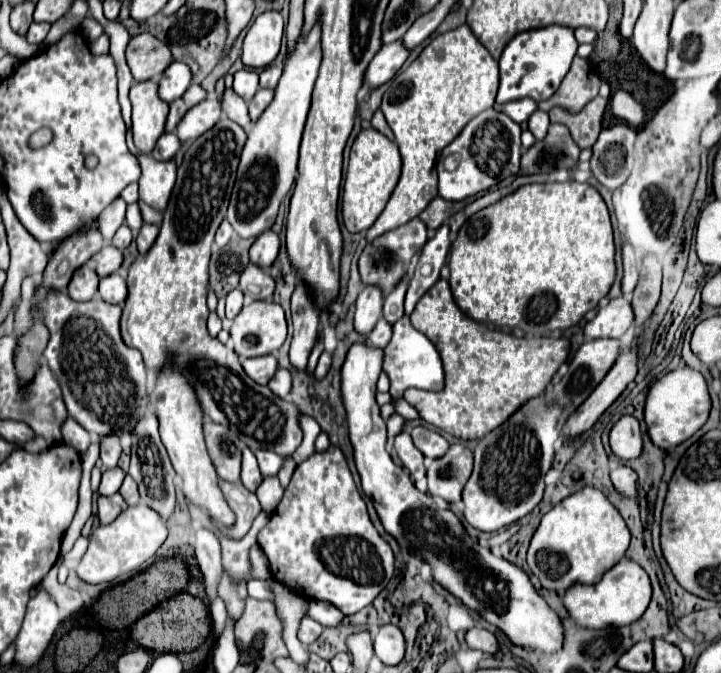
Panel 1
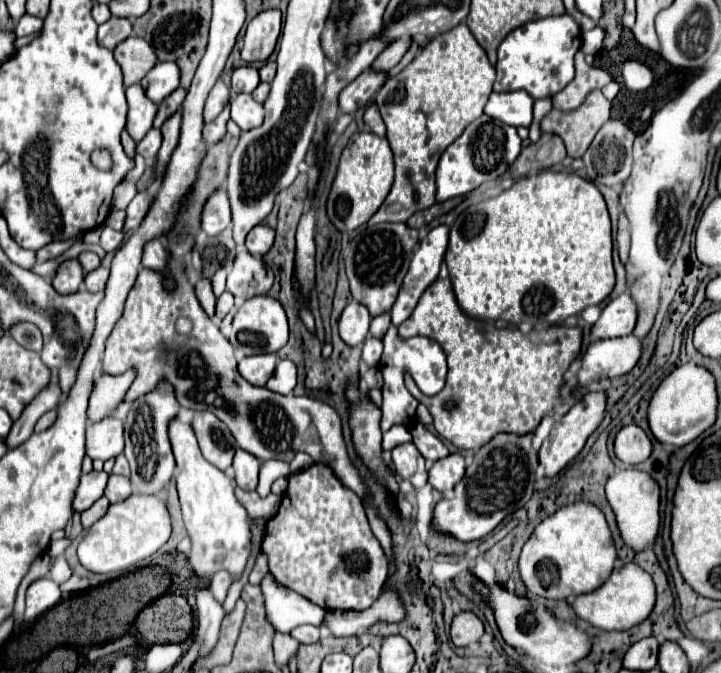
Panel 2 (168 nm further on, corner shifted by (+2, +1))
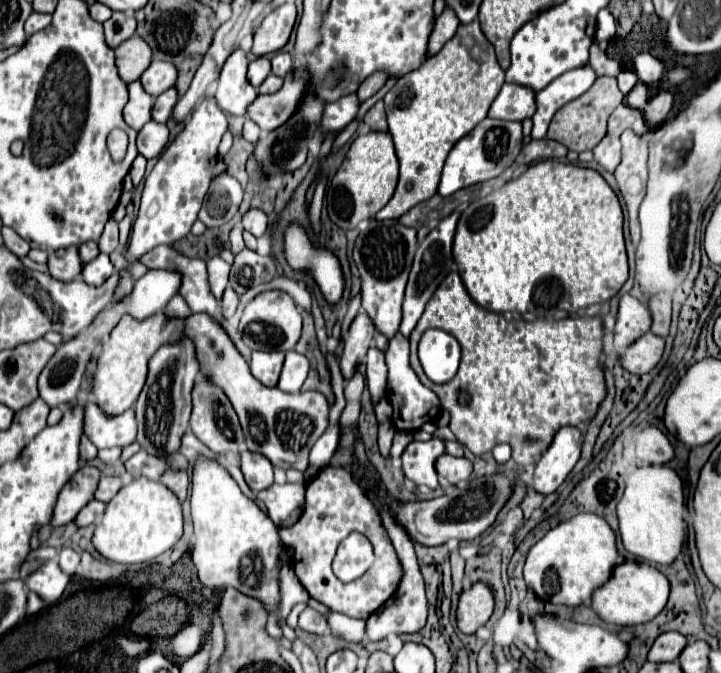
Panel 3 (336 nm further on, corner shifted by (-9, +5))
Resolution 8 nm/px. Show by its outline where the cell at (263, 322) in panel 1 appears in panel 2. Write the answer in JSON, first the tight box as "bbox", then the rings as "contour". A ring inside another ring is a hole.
{"bbox":[230,295,288,357],"contour":[[[268,295],[252,297],[244,301],[244,305],[234,315],[230,343],[242,357],[258,355],[258,353],[278,353],[288,343],[288,319],[280,301]]]}

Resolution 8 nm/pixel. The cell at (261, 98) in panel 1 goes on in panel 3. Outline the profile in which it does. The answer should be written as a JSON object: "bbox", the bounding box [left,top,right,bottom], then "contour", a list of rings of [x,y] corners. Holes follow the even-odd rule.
{"bbox":[259,75,283,93],"contour":[[[269,75],[269,77],[261,83],[259,93],[275,93],[275,91],[281,89],[281,85],[283,85],[283,79],[281,79],[281,77],[277,77],[277,75]]]}

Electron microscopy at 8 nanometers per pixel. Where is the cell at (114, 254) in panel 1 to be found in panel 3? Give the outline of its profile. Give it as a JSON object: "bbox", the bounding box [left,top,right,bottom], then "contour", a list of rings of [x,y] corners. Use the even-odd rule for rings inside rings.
{"bbox":[79,241,101,263],"contour":[[[87,241],[87,245],[81,245],[81,247],[79,247],[79,255],[81,255],[83,263],[93,261],[99,253],[101,253],[101,251],[99,251],[99,245],[97,245],[95,241]]]}

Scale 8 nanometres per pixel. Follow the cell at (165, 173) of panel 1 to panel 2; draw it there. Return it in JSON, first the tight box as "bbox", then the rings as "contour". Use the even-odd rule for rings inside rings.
{"bbox":[156,113,182,179],"contour":[[[174,113],[172,117],[168,117],[168,121],[164,121],[162,125],[162,147],[158,153],[158,167],[156,167],[156,179],[162,177],[172,151],[178,145],[178,137],[180,137],[180,117],[182,113]]]}

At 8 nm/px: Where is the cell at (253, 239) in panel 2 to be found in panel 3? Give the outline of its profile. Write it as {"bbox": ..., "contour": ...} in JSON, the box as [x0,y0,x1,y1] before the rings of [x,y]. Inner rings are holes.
{"bbox":[243,209,269,237],"contour":[[[251,209],[245,217],[243,217],[243,227],[253,233],[255,237],[263,237],[267,235],[267,229],[269,229],[269,217],[259,211],[259,209]]]}

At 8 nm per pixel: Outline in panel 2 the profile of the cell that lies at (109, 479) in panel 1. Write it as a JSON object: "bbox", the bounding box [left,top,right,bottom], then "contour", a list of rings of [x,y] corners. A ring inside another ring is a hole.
{"bbox":[72,471,108,511],"contour":[[[90,471],[88,475],[80,477],[80,485],[76,487],[74,499],[72,499],[72,509],[74,511],[86,511],[96,499],[104,495],[108,483],[108,473],[104,471]]]}

